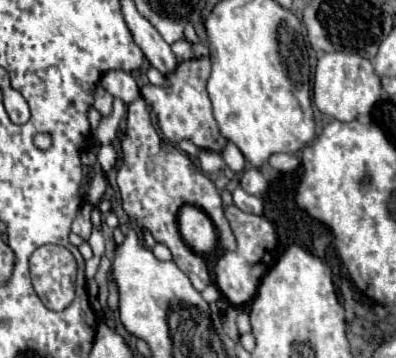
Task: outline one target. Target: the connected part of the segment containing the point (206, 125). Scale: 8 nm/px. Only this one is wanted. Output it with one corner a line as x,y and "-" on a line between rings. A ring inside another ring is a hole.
192,59
178,65
176,71
170,73
170,87
156,87
156,85
144,85
140,87
140,95
146,101
146,105
156,113
158,125
162,129
162,135
178,143
182,139
190,139
194,145
210,151
222,151
226,145
226,139
220,135
218,125
212,115
212,105
206,93
206,81
210,75
210,59

